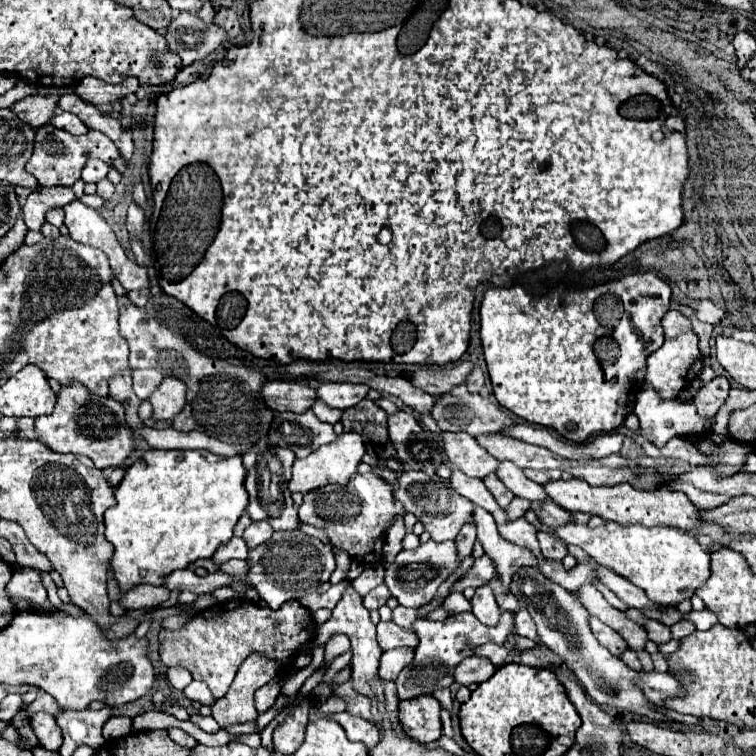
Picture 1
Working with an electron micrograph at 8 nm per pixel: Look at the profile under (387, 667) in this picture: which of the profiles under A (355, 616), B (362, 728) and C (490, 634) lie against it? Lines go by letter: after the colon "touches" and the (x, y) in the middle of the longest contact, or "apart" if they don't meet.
A: touches (379, 664)
B: apart
C: touches (405, 667)

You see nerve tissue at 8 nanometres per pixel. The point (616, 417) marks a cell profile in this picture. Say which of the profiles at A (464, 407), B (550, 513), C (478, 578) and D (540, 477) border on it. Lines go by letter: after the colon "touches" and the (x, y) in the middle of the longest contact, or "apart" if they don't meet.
A: touches (505, 409)
B: apart
C: apart
D: apart

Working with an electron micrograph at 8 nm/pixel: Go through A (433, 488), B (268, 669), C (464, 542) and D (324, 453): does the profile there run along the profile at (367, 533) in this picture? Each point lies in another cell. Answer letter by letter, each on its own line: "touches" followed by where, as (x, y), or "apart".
A: touches (394, 495)
B: apart
C: apart
D: touches (331, 484)

